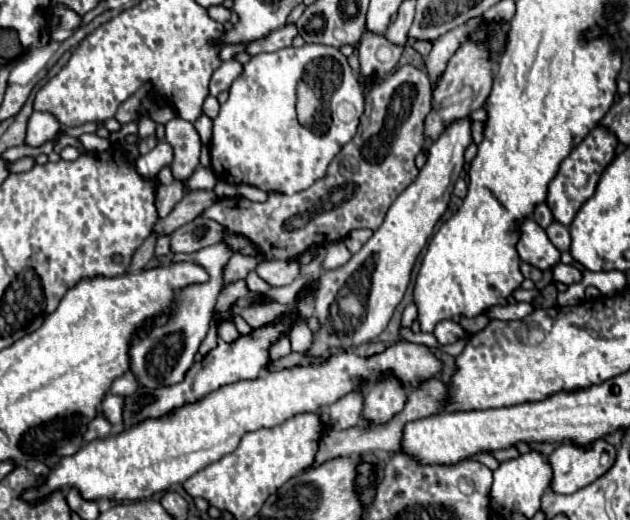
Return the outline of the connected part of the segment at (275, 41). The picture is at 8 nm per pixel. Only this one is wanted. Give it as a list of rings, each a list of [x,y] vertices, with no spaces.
[[[283,26],[259,40],[250,42],[246,52],[252,56],[261,52],[275,52],[275,50],[291,46],[295,36],[297,36],[297,30],[285,30],[285,26]]]

